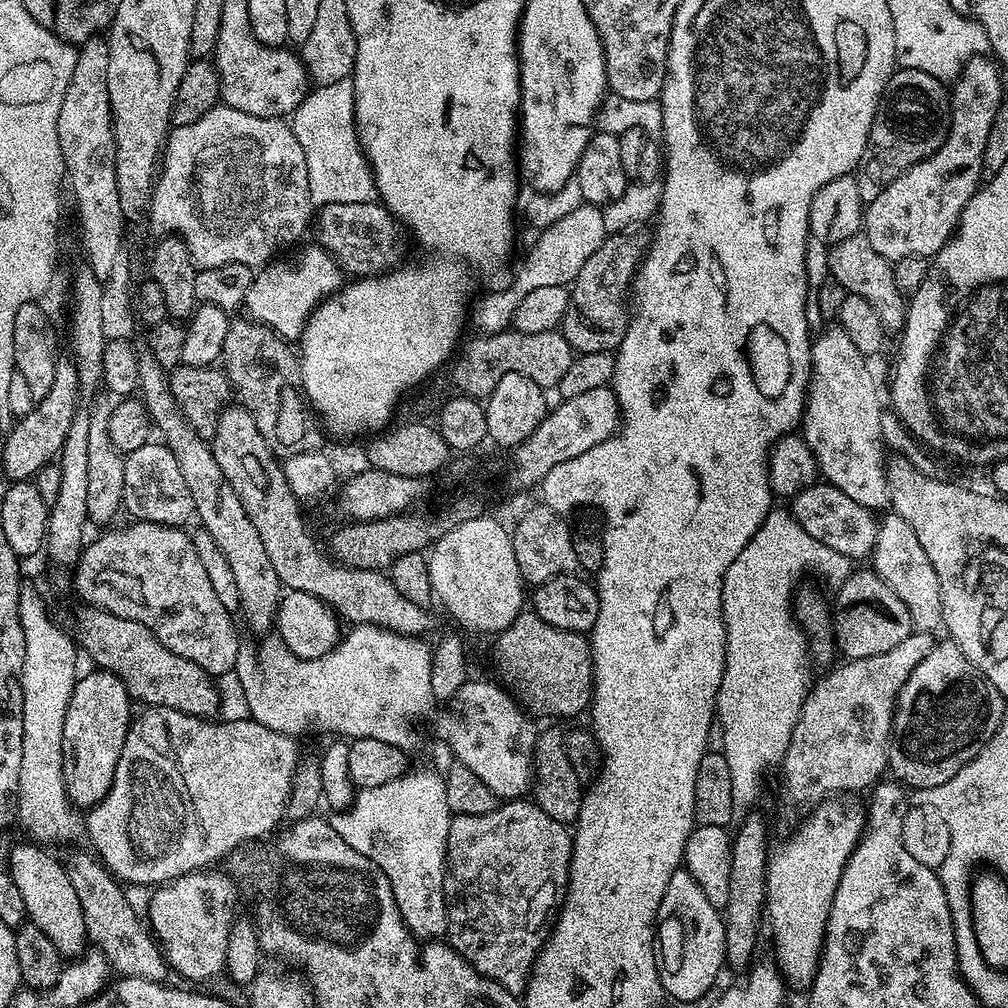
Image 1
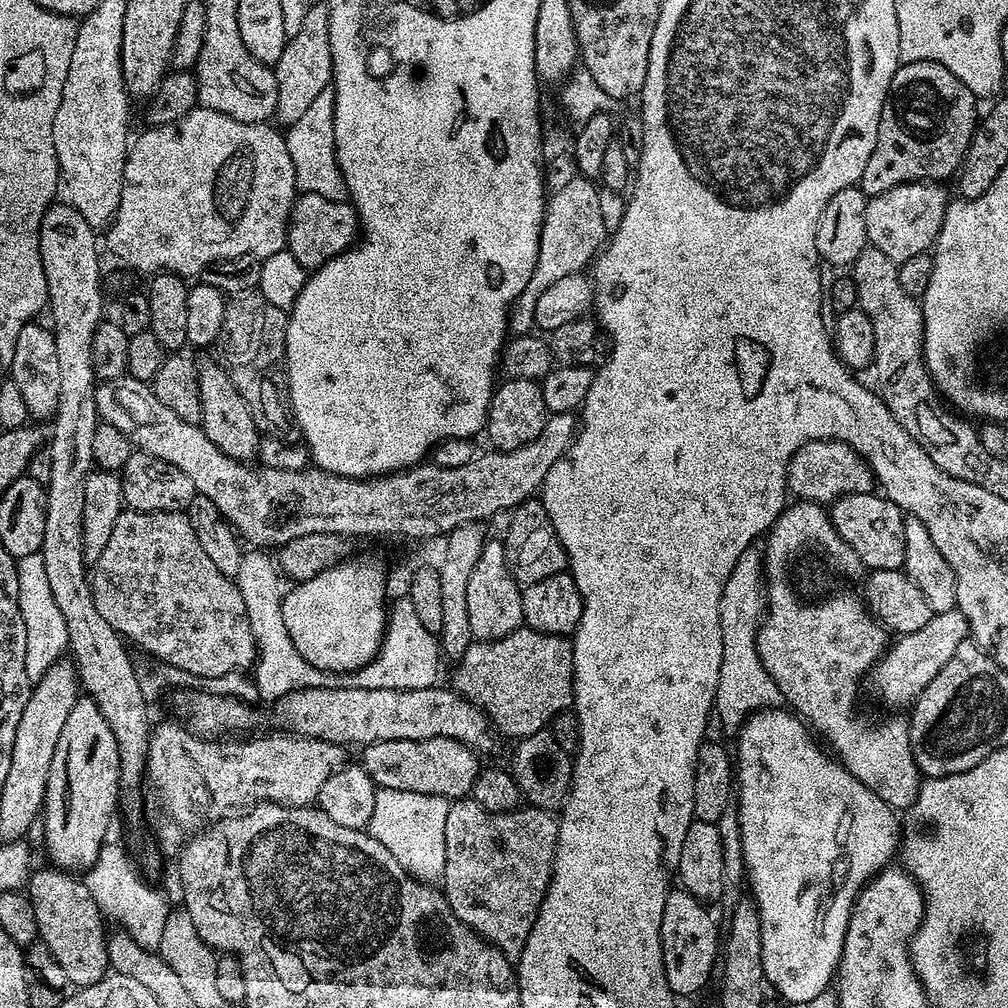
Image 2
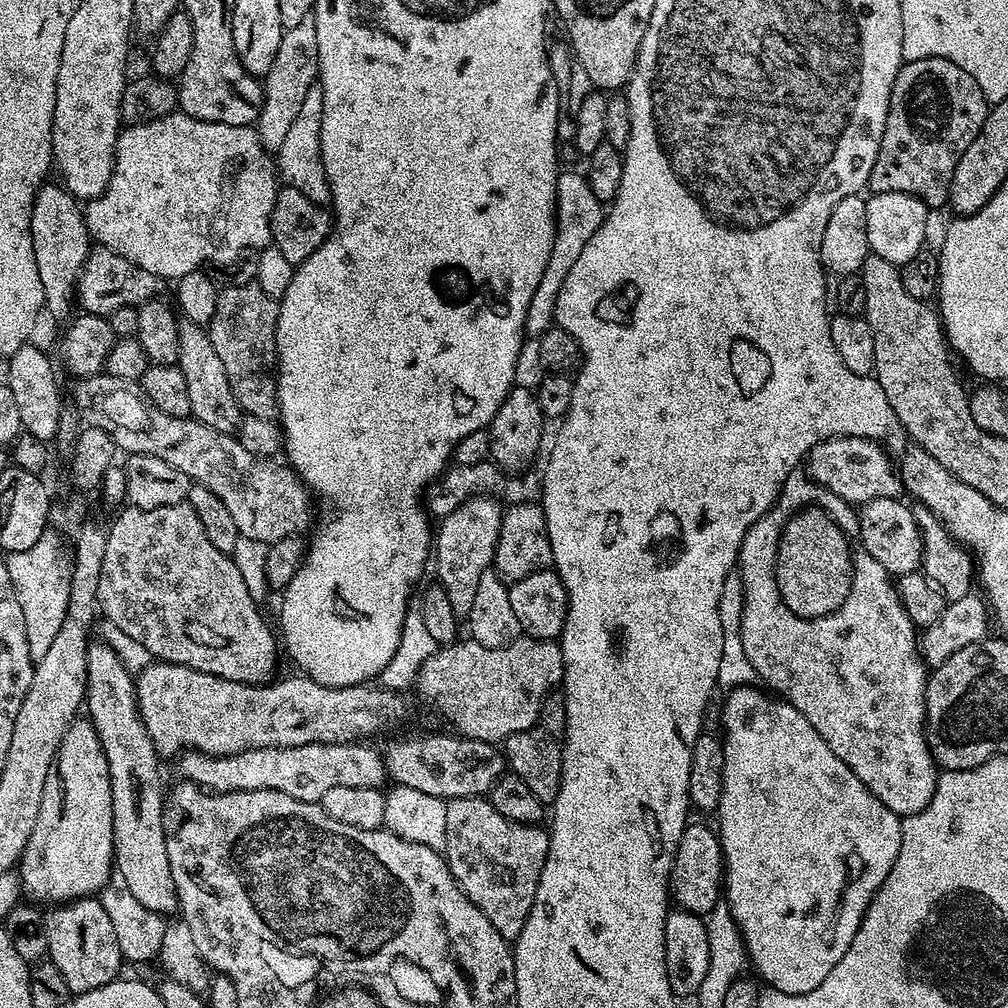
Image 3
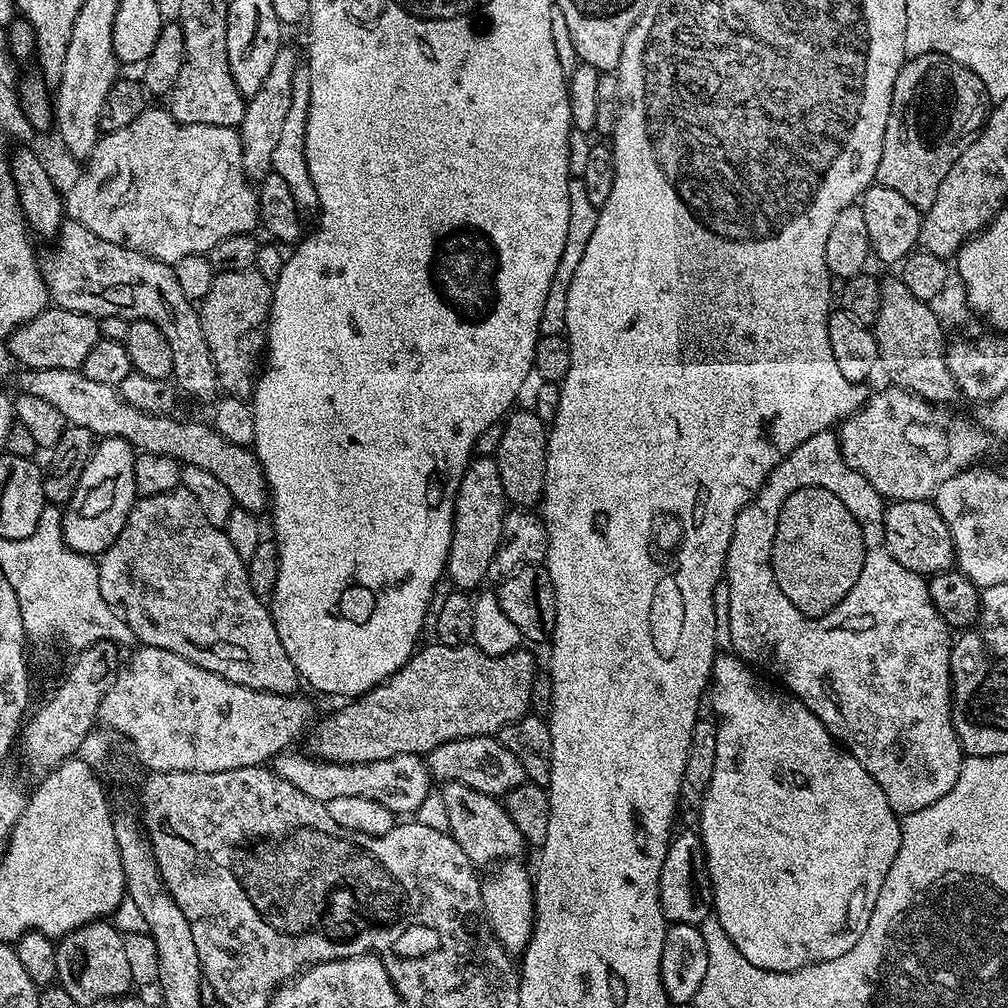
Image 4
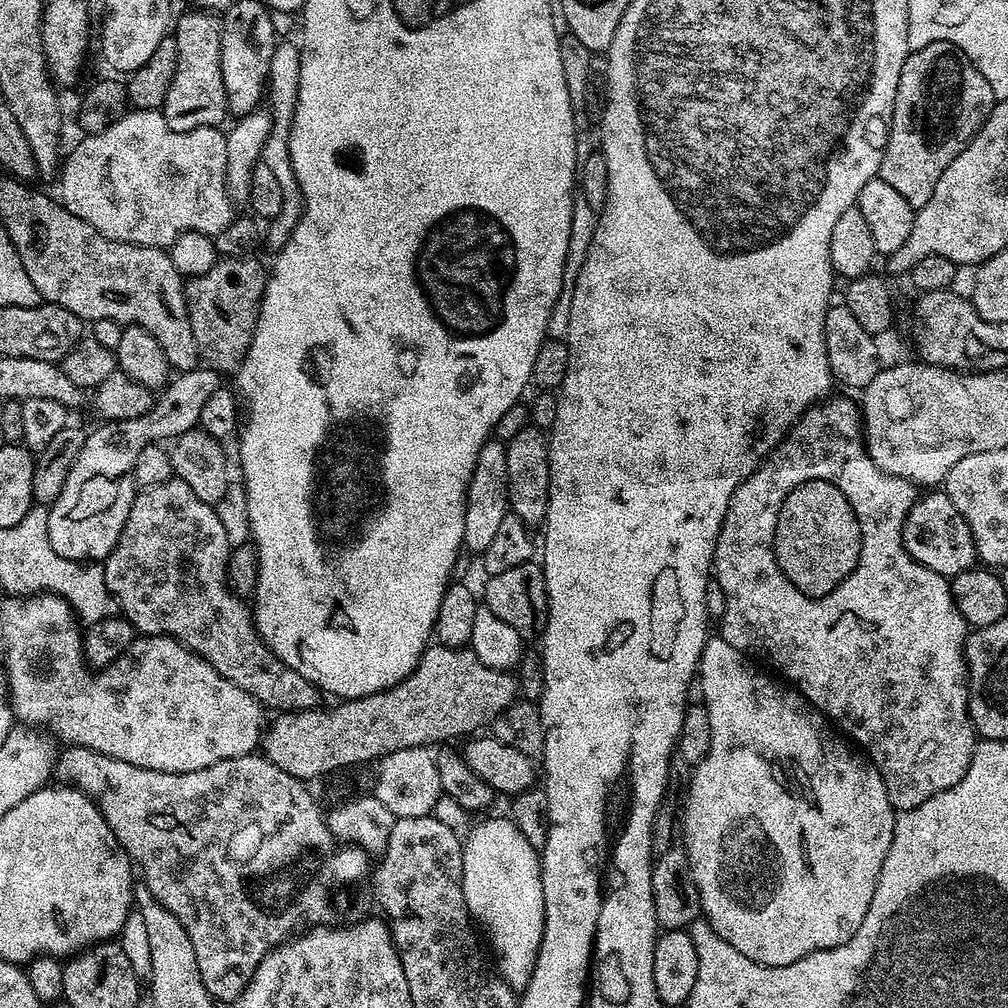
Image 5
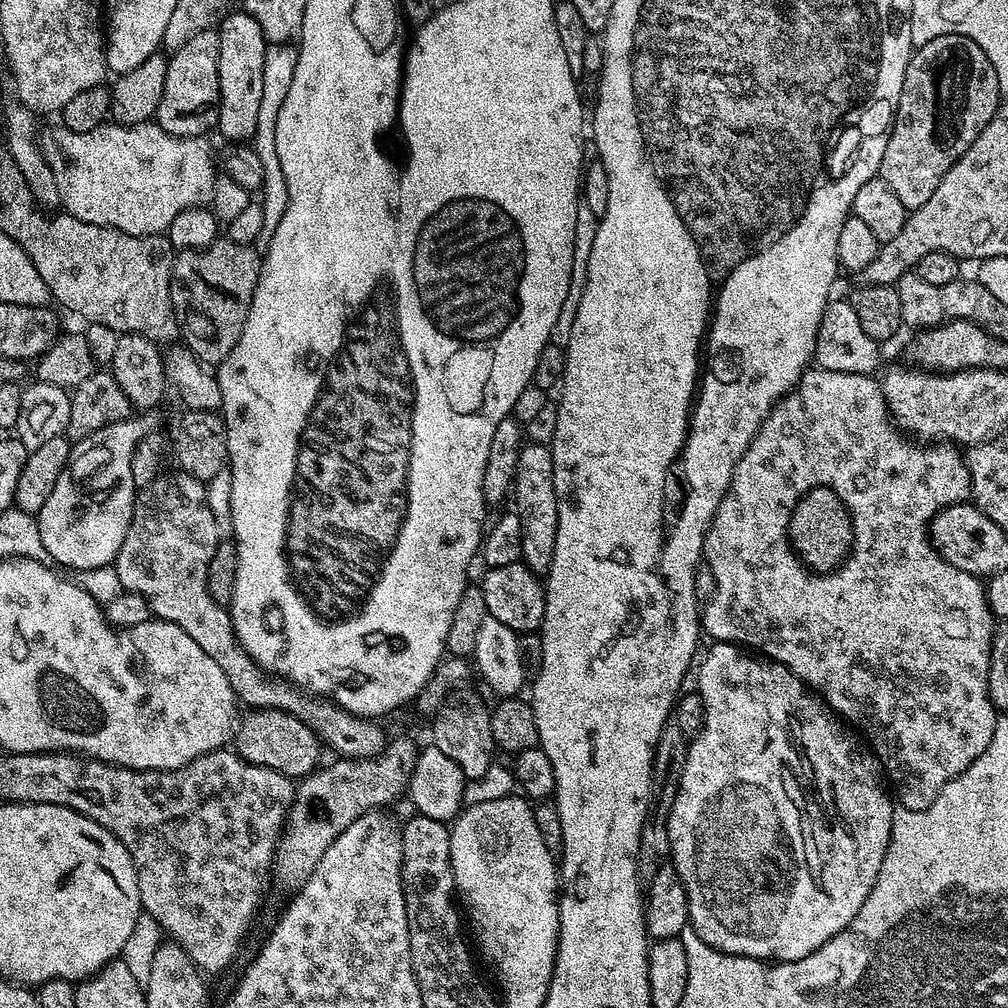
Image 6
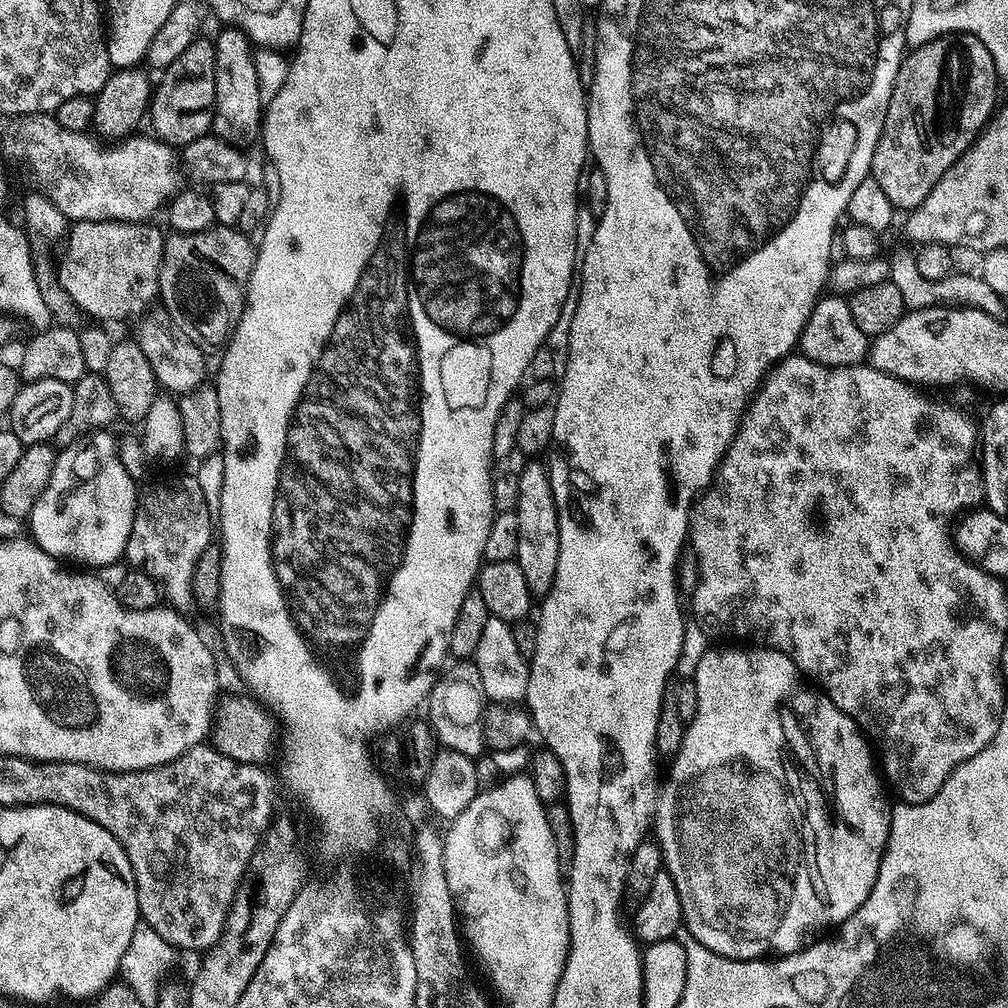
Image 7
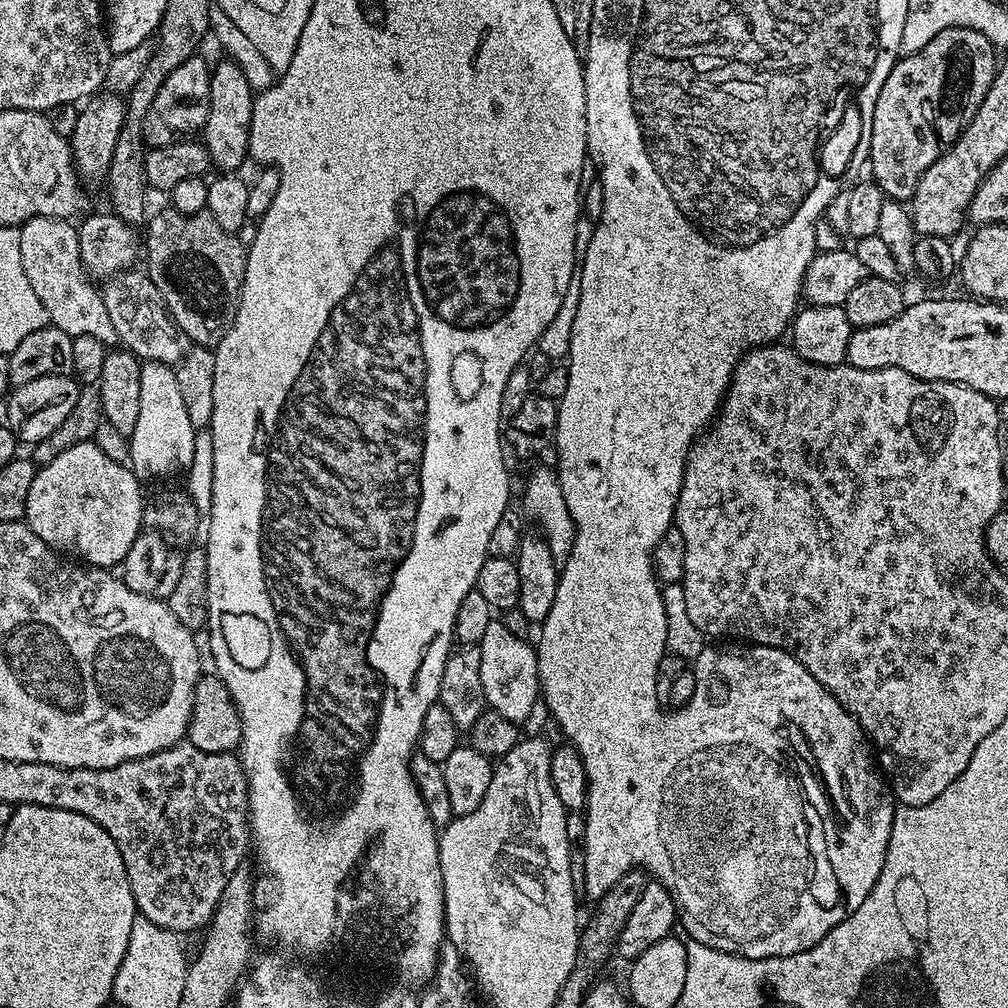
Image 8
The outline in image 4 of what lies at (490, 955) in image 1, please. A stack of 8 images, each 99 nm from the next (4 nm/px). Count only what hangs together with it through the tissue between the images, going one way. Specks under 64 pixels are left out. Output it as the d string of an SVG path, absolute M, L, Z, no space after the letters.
M458 780L447 781L439 789L439 796L445 800L446 814L449 818L447 831L466 850L466 858L477 866L488 864L491 860L519 857L519 852L526 848L524 835L510 822L510 814L506 814L503 803L490 794L482 794L482 790L474 790Z

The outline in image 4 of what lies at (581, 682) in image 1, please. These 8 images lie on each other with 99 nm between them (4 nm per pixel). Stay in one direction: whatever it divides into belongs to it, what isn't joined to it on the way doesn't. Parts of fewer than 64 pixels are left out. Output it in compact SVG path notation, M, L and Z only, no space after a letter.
M431 642L413 652L412 656L403 666L396 671L391 678L384 681L383 684L376 685L370 691L364 693L363 696L353 699L345 708L340 708L337 712L329 714L325 720L317 719L311 725L310 731L307 733L306 741L308 740L307 751L311 753L317 760L328 760L331 764L365 764L366 762L382 762L386 758L394 758L395 756L419 756L435 750L438 746L442 746L446 742L454 742L455 740L465 740L471 736L490 736L499 733L501 728L507 724L512 724L516 720L521 720L522 717L529 715L531 709L531 687L534 685L534 680L538 675L536 669L536 660L530 653L525 650L517 650L506 654L505 656L487 656L481 648L469 642L467 644L459 644L451 648L439 642Z

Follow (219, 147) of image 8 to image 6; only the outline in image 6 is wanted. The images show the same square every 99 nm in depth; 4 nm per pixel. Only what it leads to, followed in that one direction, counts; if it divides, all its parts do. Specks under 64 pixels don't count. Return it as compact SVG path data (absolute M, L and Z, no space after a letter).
M243 10L229 11L218 25L220 45L218 46L218 78L220 79L220 113L216 119L218 132L228 142L248 142L258 130L258 109L262 103L262 66L266 59L268 41L262 34L262 26L250 13Z

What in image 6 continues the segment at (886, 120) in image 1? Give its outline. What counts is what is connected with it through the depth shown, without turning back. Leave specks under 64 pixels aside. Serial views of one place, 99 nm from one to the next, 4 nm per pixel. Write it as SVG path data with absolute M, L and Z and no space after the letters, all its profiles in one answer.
M946 34L913 51L878 173L904 208L917 208L931 198L946 170L958 162L986 122L994 118L1001 99L998 74L994 74L994 66L978 42Z

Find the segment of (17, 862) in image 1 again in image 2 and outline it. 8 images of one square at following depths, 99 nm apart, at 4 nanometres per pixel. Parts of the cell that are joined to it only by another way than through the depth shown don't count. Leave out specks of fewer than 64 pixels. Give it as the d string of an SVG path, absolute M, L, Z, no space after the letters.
M55 866L47 867L37 867L29 875L26 885L26 895L30 898L34 914L38 918L40 936L43 943L48 945L58 966L62 966L69 985L76 988L94 986L94 982L104 979L110 972L109 933L104 932L106 917L100 912L83 879Z

